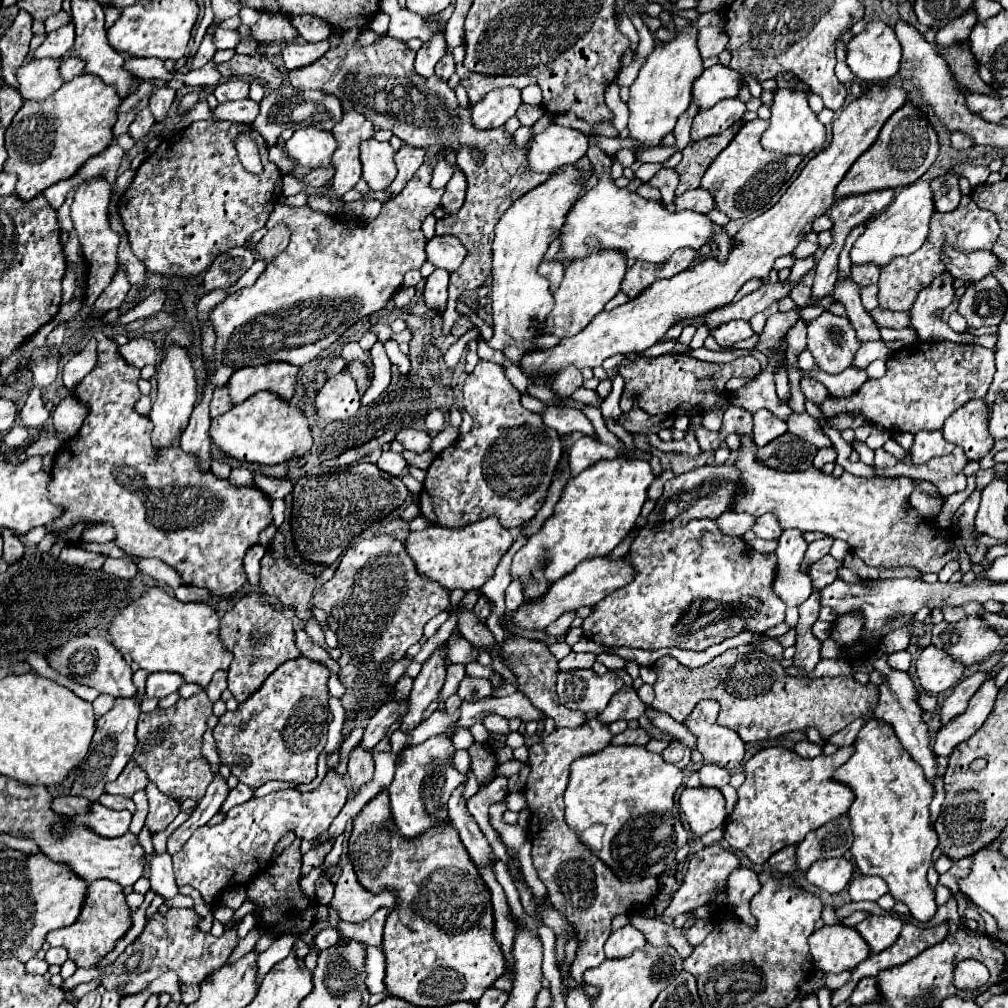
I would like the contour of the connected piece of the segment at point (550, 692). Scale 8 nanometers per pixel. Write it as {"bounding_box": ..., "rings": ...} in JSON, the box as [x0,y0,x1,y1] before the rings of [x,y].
{"bounding_box":[501,637,585,727],"rings":[[[507,637],[501,647],[501,657],[507,659],[509,669],[517,677],[519,691],[525,693],[535,707],[539,707],[547,717],[555,721],[555,727],[579,727],[585,723],[585,715],[581,711],[571,711],[563,707],[555,693],[555,679],[557,679],[557,659],[549,653],[545,643],[523,639],[523,637]]]}

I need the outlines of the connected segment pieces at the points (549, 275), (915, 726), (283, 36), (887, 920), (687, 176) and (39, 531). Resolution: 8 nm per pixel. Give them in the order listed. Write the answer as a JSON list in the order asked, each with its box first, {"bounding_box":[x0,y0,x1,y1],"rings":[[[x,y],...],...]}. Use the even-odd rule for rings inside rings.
[{"bounding_box":[539,259,565,293],"rings":[[[543,259],[543,263],[539,265],[539,275],[543,275],[545,279],[551,281],[551,291],[555,293],[561,279],[563,279],[563,273],[565,273],[565,265],[563,261],[559,259]]]},{"bounding_box":[869,651,937,783],"rings":[[[877,651],[875,655],[869,657],[869,661],[873,663],[873,667],[877,671],[881,671],[883,675],[887,675],[887,681],[879,687],[879,703],[873,711],[873,717],[879,719],[879,721],[887,721],[893,729],[895,729],[895,735],[899,737],[901,745],[909,751],[909,755],[923,767],[925,771],[925,777],[933,783],[935,779],[935,773],[937,773],[937,761],[935,761],[935,753],[929,749],[929,739],[927,739],[927,725],[921,721],[921,707],[917,705],[917,695],[919,691],[915,689],[911,677],[903,671],[893,671],[889,665],[887,665],[887,655]]]},{"bounding_box":[249,13,297,43],"rings":[[[263,13],[261,19],[249,29],[249,35],[257,43],[281,43],[281,41],[297,41],[297,31],[285,21],[283,15],[267,15]]]},{"bounding_box":[855,915,903,953],"rings":[[[869,915],[855,929],[869,943],[873,953],[881,953],[883,949],[891,947],[897,941],[897,937],[901,933],[901,927],[903,927],[903,923],[897,917],[891,917],[891,915]]]},{"bounding_box":[675,121,743,195],"rings":[[[737,121],[733,127],[729,127],[727,131],[715,135],[715,137],[705,137],[699,139],[699,143],[689,143],[683,149],[683,159],[681,163],[675,167],[675,171],[679,173],[679,185],[675,195],[683,195],[689,189],[697,189],[701,183],[703,173],[707,171],[707,167],[717,159],[717,155],[731,143],[731,139],[737,135],[737,131],[743,127],[741,121]]]},{"bounding_box":[23,527,51,545],"rings":[[[37,527],[37,529],[31,529],[31,531],[23,537],[23,541],[25,541],[27,545],[39,545],[39,541],[41,541],[47,533],[51,533],[51,531],[48,531],[45,527]]]}]

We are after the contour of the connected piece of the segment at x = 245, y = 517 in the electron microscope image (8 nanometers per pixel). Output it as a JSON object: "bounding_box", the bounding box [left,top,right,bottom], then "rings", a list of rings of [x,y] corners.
{"bounding_box":[47,331,273,597],"rings":[[[95,331],[99,343],[99,361],[95,369],[85,375],[77,385],[77,399],[89,405],[89,415],[81,431],[65,441],[55,453],[53,479],[49,483],[49,499],[55,505],[63,505],[65,513],[47,525],[47,529],[59,531],[75,525],[77,521],[109,523],[115,527],[115,543],[127,553],[137,557],[157,557],[181,575],[183,585],[195,585],[209,591],[213,597],[229,597],[247,581],[243,569],[245,551],[259,543],[259,533],[273,523],[271,503],[261,489],[255,487],[231,487],[227,479],[215,477],[211,471],[199,467],[195,455],[185,453],[181,447],[157,451],[151,445],[151,419],[135,413],[133,405],[141,397],[137,387],[139,369],[129,367],[117,353],[117,345]]]}

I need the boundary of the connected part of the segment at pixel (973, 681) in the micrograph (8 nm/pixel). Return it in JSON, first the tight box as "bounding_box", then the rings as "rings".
{"bounding_box":[939,673,991,725],"rings":[[[973,673],[971,677],[963,679],[955,689],[953,693],[945,699],[941,711],[939,711],[939,719],[941,719],[941,725],[947,725],[951,719],[959,717],[961,711],[967,709],[967,703],[969,699],[973,697],[973,693],[979,689],[979,685],[985,681],[985,677],[991,675],[991,673]]]}

